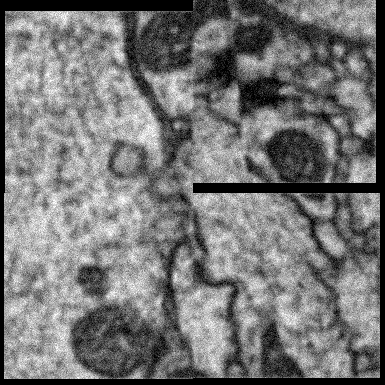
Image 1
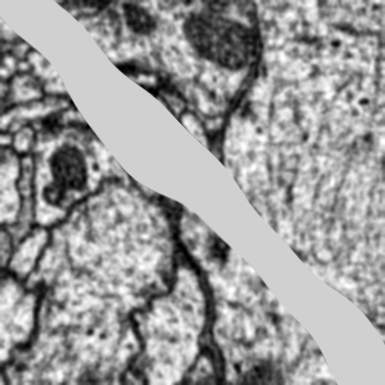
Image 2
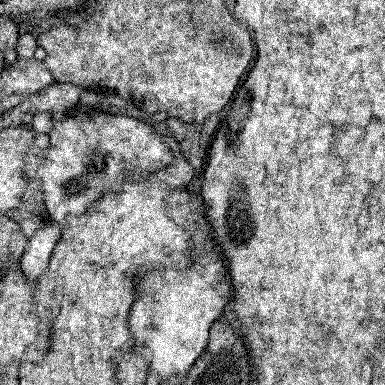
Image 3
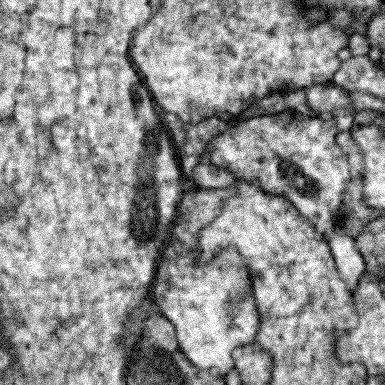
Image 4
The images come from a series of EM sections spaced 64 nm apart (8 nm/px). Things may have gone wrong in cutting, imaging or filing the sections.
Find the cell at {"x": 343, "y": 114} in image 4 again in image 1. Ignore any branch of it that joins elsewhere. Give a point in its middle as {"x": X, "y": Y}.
{"x": 349, "y": 146}

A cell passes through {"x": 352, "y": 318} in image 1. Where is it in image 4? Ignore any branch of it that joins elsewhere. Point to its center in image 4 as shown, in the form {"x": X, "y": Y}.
{"x": 382, "y": 341}

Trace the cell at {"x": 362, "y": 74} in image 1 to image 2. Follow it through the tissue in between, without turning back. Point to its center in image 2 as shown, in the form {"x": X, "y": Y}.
{"x": 9, "y": 66}

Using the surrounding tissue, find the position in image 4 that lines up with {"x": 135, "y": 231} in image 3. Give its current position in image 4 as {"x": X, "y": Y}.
{"x": 249, "y": 231}

